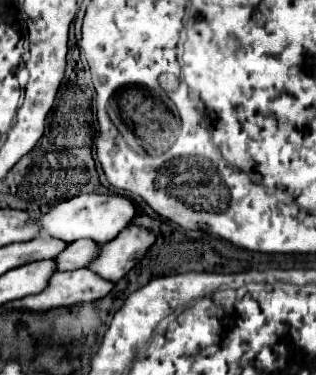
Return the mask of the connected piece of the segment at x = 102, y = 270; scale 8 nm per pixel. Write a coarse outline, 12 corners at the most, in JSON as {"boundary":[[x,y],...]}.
{"boundary":[[129,225],[99,247],[87,269],[119,281],[153,245],[155,235]]}

